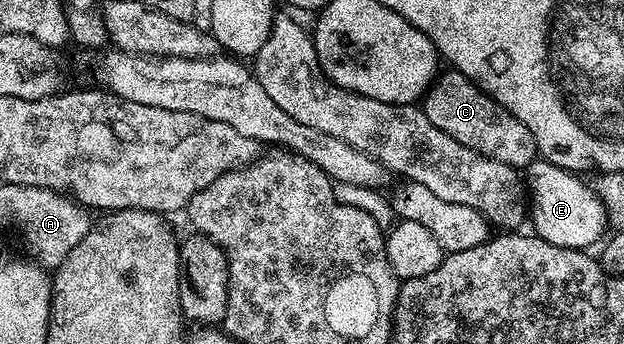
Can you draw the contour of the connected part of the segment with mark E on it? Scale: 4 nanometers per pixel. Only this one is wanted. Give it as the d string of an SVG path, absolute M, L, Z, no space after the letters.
M538 157L524 171L524 183L528 188L528 219L534 227L533 234L557 247L590 249L590 246L607 234L608 216L600 197L581 174L565 171Z

